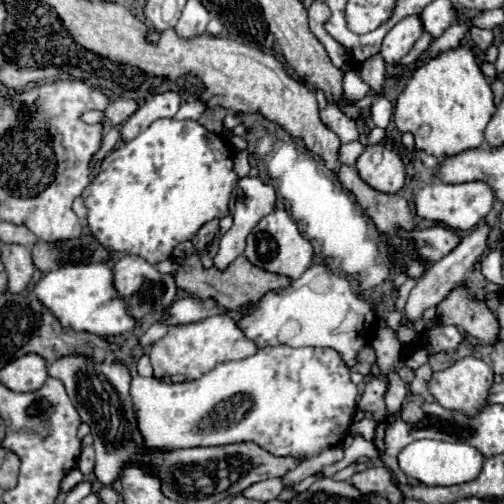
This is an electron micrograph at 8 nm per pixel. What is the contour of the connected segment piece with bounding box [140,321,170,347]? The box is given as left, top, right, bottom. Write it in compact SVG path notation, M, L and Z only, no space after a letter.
M158 321L158 323L154 323L142 337L140 337L140 345L144 345L144 347L148 347L148 345L152 345L152 343L156 343L158 339L162 339L164 335L166 335L166 331L168 331L168 323L166 321Z

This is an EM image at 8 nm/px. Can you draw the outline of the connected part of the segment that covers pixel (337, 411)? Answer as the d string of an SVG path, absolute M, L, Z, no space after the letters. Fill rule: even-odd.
M280 345L280 347L258 349L256 355L246 357L242 361L228 361L228 363L216 365L210 373L206 373L204 377L200 377L196 381L164 383L164 381L156 379L156 377L140 377L138 375L138 377L132 379L130 395L132 395L132 403L134 403L134 411L136 411L138 431L140 431L142 439L144 439L144 449L146 451L176 451L176 449L188 449L188 447L216 447L216 445L230 445L230 443L252 441L252 443L264 445L264 449L274 453L274 455L294 455L294 457L300 457L300 459L310 459L310 457L316 457L318 453L322 453L324 449L336 445L338 439L346 437L346 433L350 429L350 423L352 423L352 415L356 413L358 389L350 381L350 369L346 367L342 357L334 349L318 349L318 347L294 349L294 347L288 347L288 345Z

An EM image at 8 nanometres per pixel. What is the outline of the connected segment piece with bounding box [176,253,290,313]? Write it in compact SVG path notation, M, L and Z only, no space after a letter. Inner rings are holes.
M196 253L188 255L178 269L176 275L176 285L178 289L186 291L188 295L196 295L202 301L214 301L226 309L244 309L244 313L248 313L250 307L256 307L256 303L268 293L268 291L280 291L284 287L288 287L290 279L284 275L276 275L276 273L268 273L260 267L254 267L252 263L248 263L246 257L238 257L226 271L216 271L212 269L204 269L200 263L200 257Z

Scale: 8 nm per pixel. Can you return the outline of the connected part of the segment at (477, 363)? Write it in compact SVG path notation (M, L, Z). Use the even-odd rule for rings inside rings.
M464 357L456 361L452 367L434 373L432 379L428 381L428 389L444 409L462 411L464 415L478 415L488 403L488 391L492 383L494 383L494 373L482 359Z

